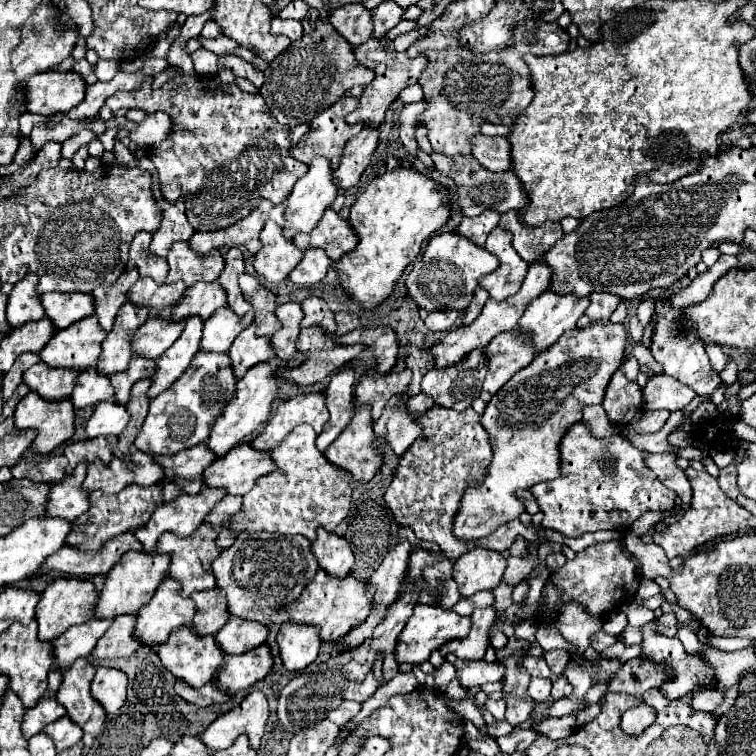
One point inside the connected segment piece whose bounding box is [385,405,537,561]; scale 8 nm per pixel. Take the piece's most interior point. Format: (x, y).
(432, 475)

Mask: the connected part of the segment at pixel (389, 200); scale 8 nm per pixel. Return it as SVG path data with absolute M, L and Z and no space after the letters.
M395 167L375 177L351 207L349 223L359 235L359 245L337 261L339 283L363 307L373 309L393 291L403 269L415 261L421 243L439 231L451 217L447 189L413 167Z

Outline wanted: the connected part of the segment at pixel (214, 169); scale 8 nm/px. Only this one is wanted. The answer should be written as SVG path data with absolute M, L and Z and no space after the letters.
M181 73L171 81L167 81L157 91L151 91L151 77L147 77L139 91L127 95L113 95L111 99L105 101L105 105L111 111L127 107L127 109L145 109L149 113L165 111L173 117L175 121L173 133L163 143L153 145L149 149L149 157L157 167L165 199L167 201L173 201L173 197L185 199L187 219L195 231L217 231L233 225L235 221L247 217L249 211L257 207L255 203L251 203L255 199L269 199L275 205L281 203L287 197L287 191L291 191L291 187L295 185L295 181L307 173L307 165L293 159L289 151L291 145L295 145L297 139L301 139L301 135L309 131L309 125L307 123L297 127L281 125L267 111L265 99L261 95L241 91L237 85L225 85L219 81L219 77Z

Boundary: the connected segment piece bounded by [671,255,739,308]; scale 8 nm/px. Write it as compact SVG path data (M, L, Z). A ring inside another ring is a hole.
M721 255L717 259L717 263L703 275L699 275L695 281L691 281L683 291L680 291L674 295L671 303L675 307L689 307L693 303L699 303L703 301L709 293L711 293L711 287L713 283L725 275L725 271L729 271L731 267L737 267L737 257L729 257L729 255Z

